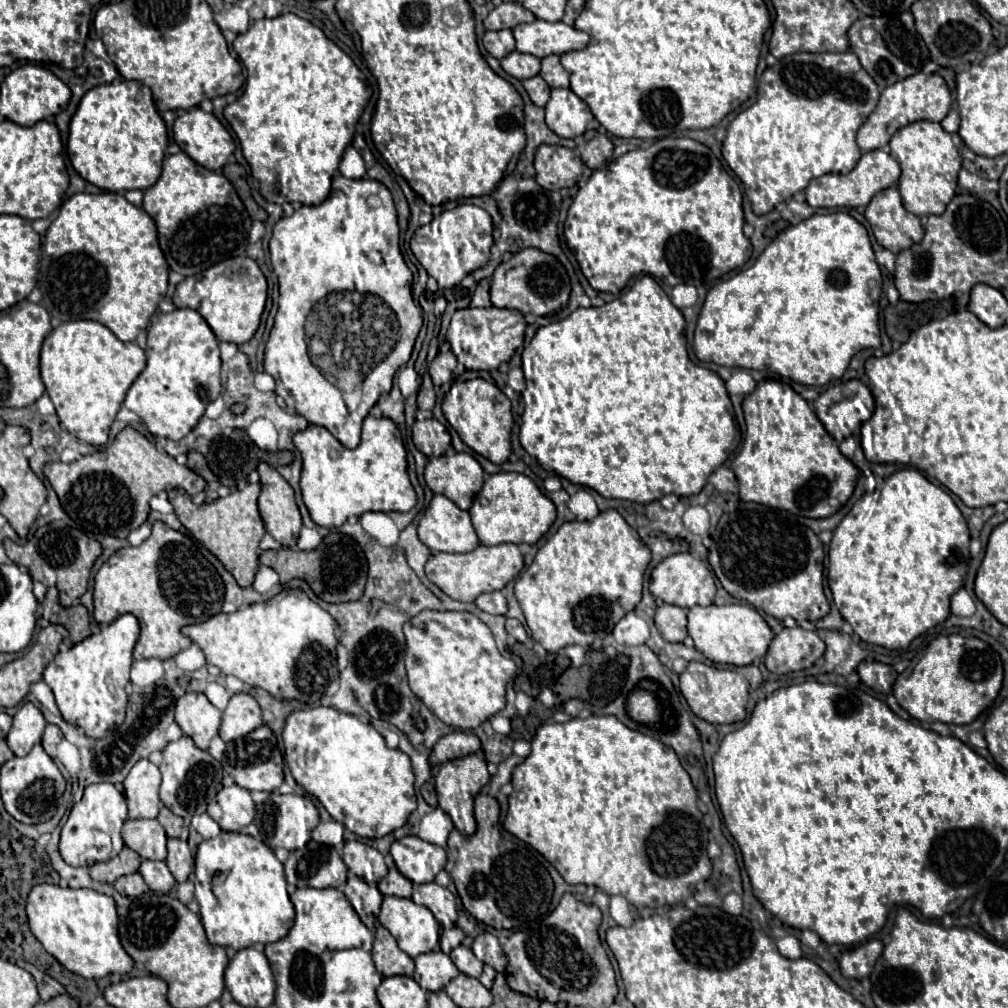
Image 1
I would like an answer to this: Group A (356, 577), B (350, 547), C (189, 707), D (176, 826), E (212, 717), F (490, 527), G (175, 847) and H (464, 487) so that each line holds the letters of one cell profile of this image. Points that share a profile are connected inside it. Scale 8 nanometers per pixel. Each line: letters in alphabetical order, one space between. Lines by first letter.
A B
C E
D
F
G
H

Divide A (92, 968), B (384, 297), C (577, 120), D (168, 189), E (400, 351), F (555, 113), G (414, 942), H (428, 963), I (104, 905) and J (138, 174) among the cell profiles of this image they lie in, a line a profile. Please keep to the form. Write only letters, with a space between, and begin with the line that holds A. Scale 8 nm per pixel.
A I
B E
C F
D
G
H
J

